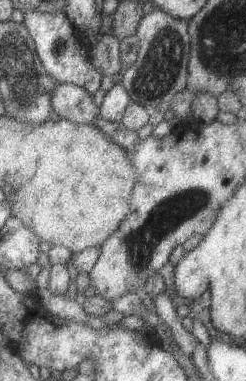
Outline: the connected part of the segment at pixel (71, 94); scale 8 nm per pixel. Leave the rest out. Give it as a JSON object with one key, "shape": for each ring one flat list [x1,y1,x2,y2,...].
{"shape":[[55,84,49,98,53,112,73,124,93,125,100,116,99,106,93,104,91,95,74,84]]}

